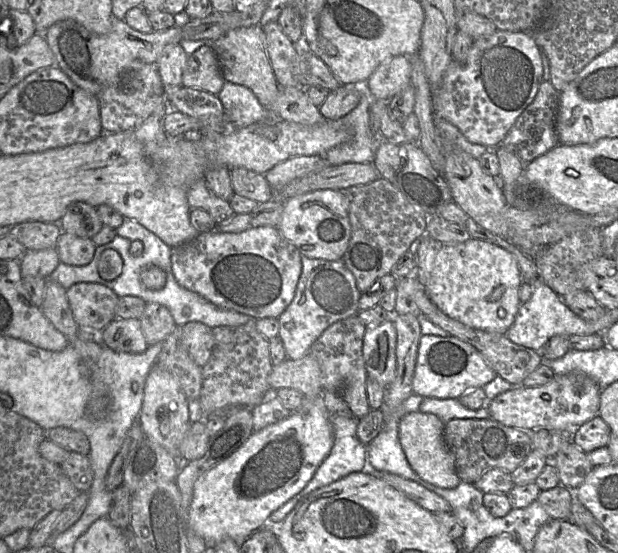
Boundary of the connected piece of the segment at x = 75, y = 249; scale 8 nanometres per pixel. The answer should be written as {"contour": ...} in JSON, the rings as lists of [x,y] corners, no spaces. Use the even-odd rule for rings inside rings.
{"contour":[[[63,231],[58,239],[57,250],[60,261],[72,266],[89,264],[97,245],[92,238],[83,238]]]}

